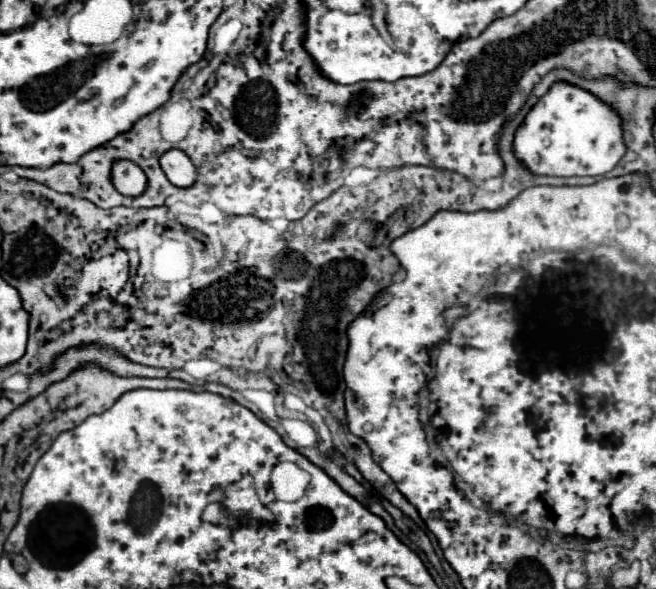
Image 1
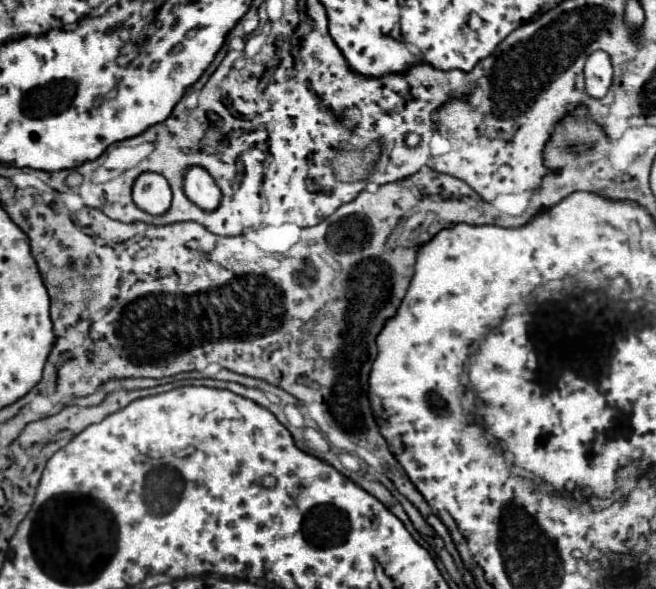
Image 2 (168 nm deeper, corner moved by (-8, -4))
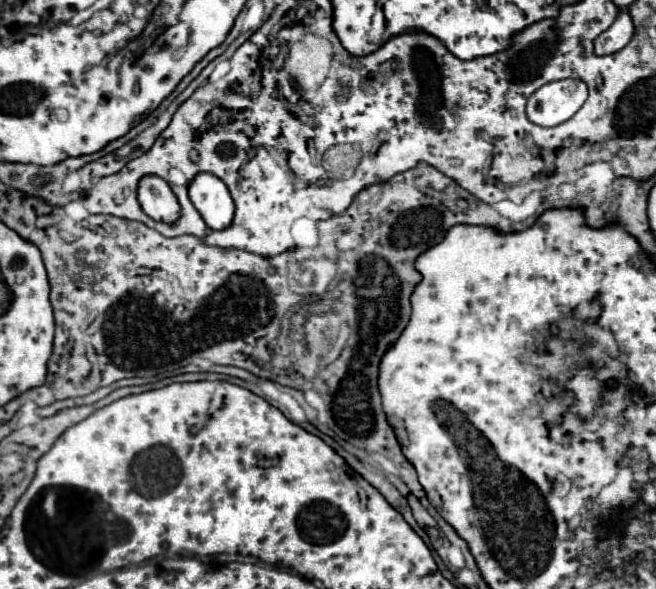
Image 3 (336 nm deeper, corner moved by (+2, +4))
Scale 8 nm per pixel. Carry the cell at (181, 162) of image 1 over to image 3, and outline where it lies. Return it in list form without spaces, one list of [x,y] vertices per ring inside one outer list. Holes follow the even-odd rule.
[[[201,172],[189,184],[189,200],[213,230],[227,228],[233,220],[233,200],[227,186],[213,174]]]

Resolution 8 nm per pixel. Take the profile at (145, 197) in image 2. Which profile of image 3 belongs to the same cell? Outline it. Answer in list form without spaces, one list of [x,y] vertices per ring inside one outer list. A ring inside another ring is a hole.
[[[153,174],[141,176],[137,198],[139,198],[143,212],[151,216],[153,220],[163,220],[163,222],[177,220],[179,202],[163,178],[153,176]]]

